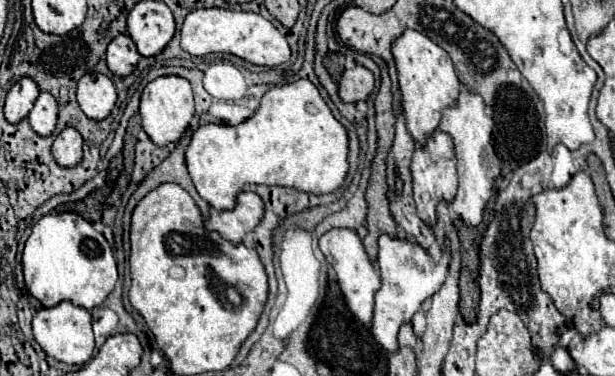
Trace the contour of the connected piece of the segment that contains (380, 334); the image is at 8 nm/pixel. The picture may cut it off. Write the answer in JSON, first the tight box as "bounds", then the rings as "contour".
{"bounds":[371,235,449,353],"contour":[[[383,235],[379,239],[377,265],[381,269],[383,285],[375,295],[375,317],[373,317],[373,329],[371,331],[373,331],[375,341],[387,353],[395,353],[399,349],[399,343],[397,343],[399,327],[405,323],[411,323],[413,315],[417,311],[421,311],[423,303],[429,297],[433,297],[439,291],[439,287],[443,285],[443,281],[447,277],[447,261],[449,261],[447,251],[443,253],[443,261],[439,265],[435,265],[431,255],[415,243],[409,243],[405,239],[391,239],[387,235]]]}

